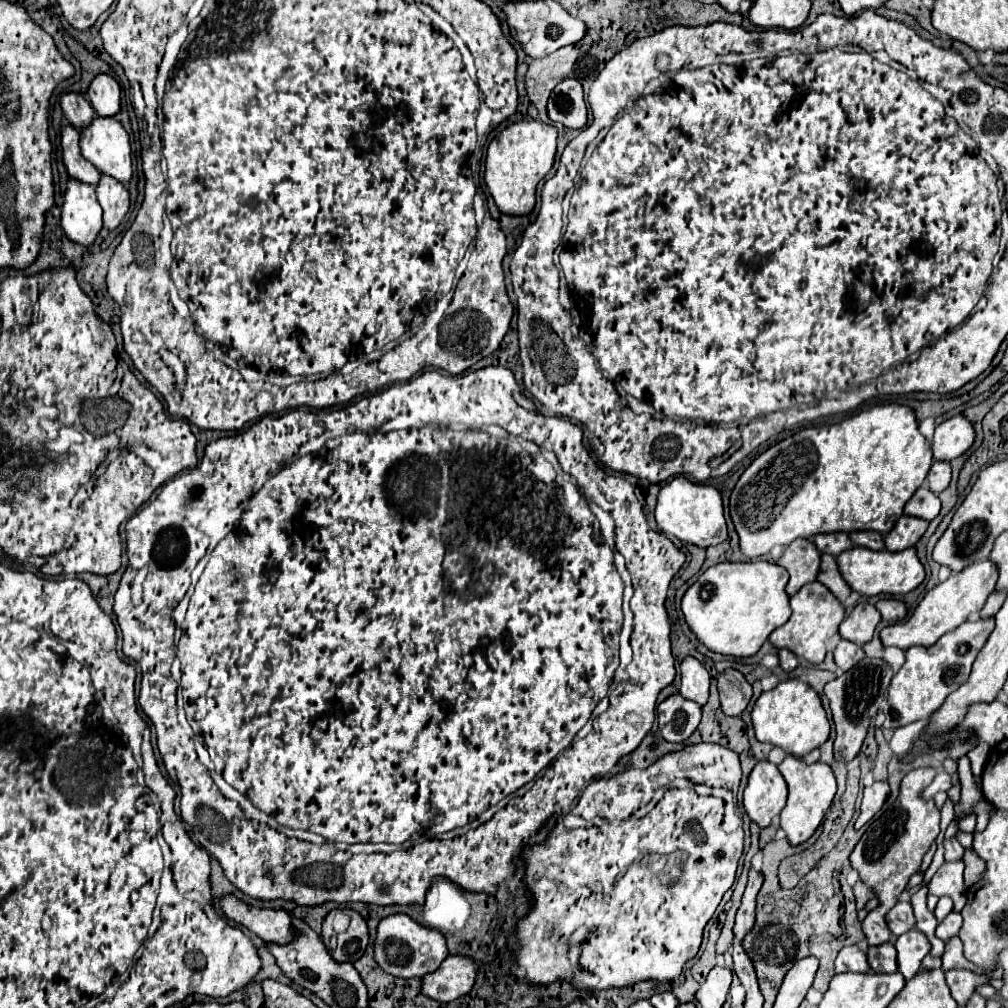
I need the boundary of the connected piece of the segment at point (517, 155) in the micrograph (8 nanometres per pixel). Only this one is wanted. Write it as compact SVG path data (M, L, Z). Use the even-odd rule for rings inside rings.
M519 120L501 130L497 140L489 144L485 156L485 184L501 212L521 216L533 210L535 188L553 166L557 152L555 140L557 128L553 124L545 124L541 120Z

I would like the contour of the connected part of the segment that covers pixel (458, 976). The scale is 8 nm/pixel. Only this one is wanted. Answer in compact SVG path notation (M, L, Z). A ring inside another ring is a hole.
M447 956L437 972L421 978L419 992L437 1002L451 1002L467 994L475 982L477 966L465 956Z

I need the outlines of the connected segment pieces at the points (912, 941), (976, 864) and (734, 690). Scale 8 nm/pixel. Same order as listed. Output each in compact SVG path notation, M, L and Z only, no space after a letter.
M911 930L897 938L895 948L897 948L899 972L905 976L905 980L911 980L919 972L921 960L929 954L931 944L919 930Z
M965 848L963 862L965 862L965 884L975 884L977 880L981 880L981 876L985 874L985 862L979 860L973 848Z
M727 668L717 676L717 690L721 708L727 716L739 716L753 694L751 684L745 682L745 676L735 668Z

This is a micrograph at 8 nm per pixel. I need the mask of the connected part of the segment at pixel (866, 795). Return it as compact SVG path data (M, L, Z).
M873 782L871 786L863 788L863 800L861 800L861 814L855 822L855 828L861 828L867 820L873 818L875 812L883 806L885 798L889 796L889 784L887 782Z

